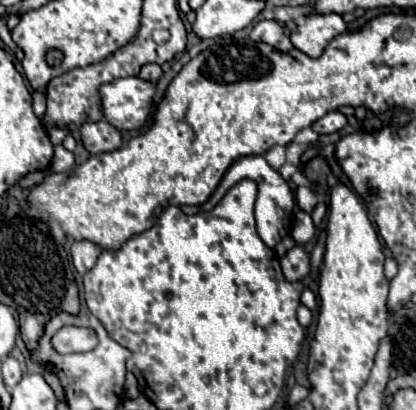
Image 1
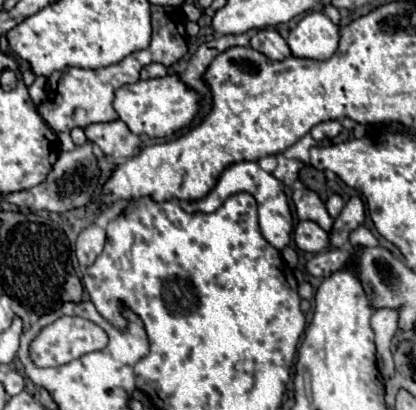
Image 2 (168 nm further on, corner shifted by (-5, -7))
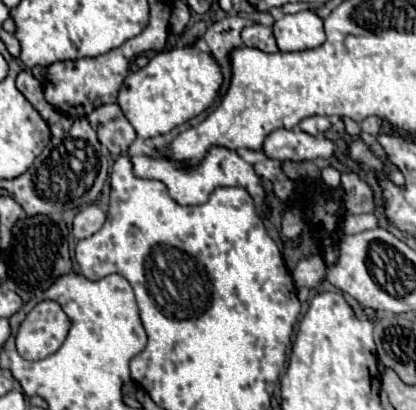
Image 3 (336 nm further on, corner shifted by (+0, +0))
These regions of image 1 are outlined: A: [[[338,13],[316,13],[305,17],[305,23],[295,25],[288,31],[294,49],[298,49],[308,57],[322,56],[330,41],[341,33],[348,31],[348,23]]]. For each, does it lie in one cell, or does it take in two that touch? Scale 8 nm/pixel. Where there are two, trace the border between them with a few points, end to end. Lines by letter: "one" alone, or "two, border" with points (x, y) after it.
A: one

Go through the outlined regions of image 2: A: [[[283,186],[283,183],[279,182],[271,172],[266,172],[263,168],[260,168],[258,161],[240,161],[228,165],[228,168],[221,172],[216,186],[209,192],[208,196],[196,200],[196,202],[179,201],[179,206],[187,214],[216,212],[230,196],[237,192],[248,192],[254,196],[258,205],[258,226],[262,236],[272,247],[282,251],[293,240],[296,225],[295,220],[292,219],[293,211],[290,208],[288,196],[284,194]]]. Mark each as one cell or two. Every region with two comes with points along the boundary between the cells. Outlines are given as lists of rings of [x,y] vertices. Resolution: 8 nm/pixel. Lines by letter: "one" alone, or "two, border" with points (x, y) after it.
A: one

